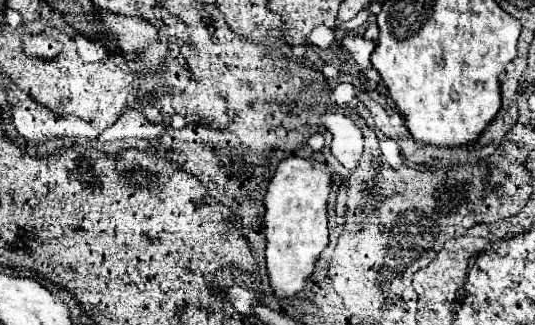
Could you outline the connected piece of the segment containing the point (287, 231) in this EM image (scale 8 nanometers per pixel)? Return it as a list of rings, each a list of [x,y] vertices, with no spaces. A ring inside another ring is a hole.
[[[288,157],[284,159],[264,197],[266,217],[264,217],[264,235],[266,235],[266,267],[270,277],[270,287],[274,295],[286,299],[296,297],[304,287],[310,275],[314,273],[320,253],[328,247],[328,219],[326,203],[330,193],[332,173],[324,163]]]

